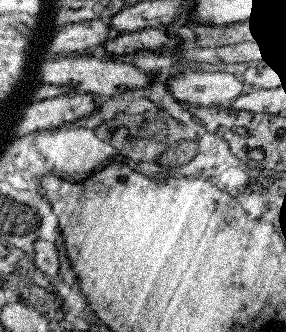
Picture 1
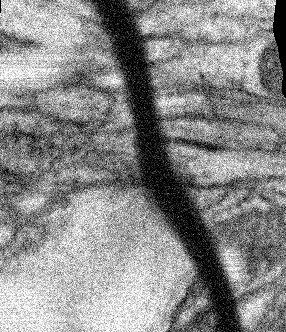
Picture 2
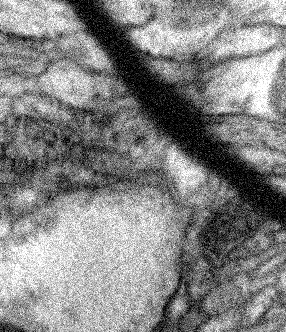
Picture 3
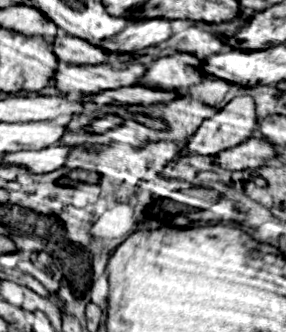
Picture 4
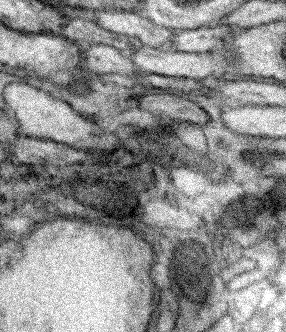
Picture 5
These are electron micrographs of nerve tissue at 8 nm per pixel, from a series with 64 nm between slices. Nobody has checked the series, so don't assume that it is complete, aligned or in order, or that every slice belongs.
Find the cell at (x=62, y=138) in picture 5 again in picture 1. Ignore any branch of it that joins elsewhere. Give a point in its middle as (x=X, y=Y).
(x=221, y=89)

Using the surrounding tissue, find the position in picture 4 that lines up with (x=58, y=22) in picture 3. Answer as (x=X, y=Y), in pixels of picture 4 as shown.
(x=251, y=68)

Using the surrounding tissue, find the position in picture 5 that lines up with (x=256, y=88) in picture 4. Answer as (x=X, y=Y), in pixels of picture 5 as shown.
(x=7, y=73)

